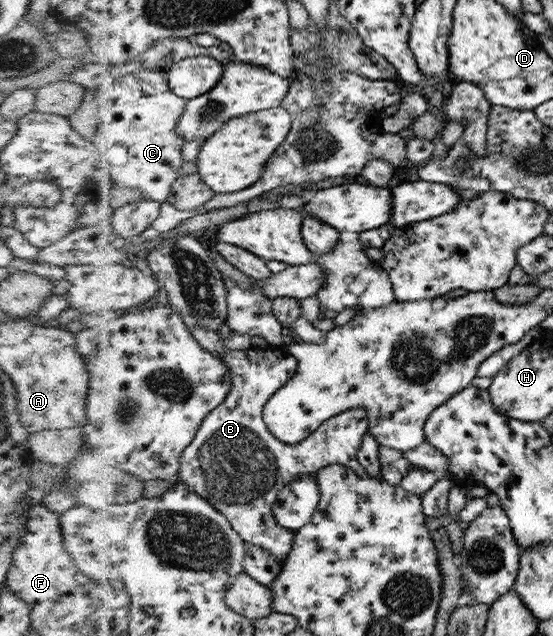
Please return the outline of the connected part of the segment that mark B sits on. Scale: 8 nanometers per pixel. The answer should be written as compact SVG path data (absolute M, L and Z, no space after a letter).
M199 325L190 331L200 345L210 353L220 355L231 366L234 388L223 406L205 419L195 442L184 450L181 479L226 515L251 545L268 549L284 564L295 546L297 533L284 527L276 518L275 504L279 502L280 492L296 480L316 478L320 471L334 463L344 463L361 477L370 478L364 465L356 459L369 433L370 416L356 407L324 421L324 425L304 441L285 443L267 425L265 411L276 393L299 371L299 360L291 352L290 345L234 351L216 331Z

